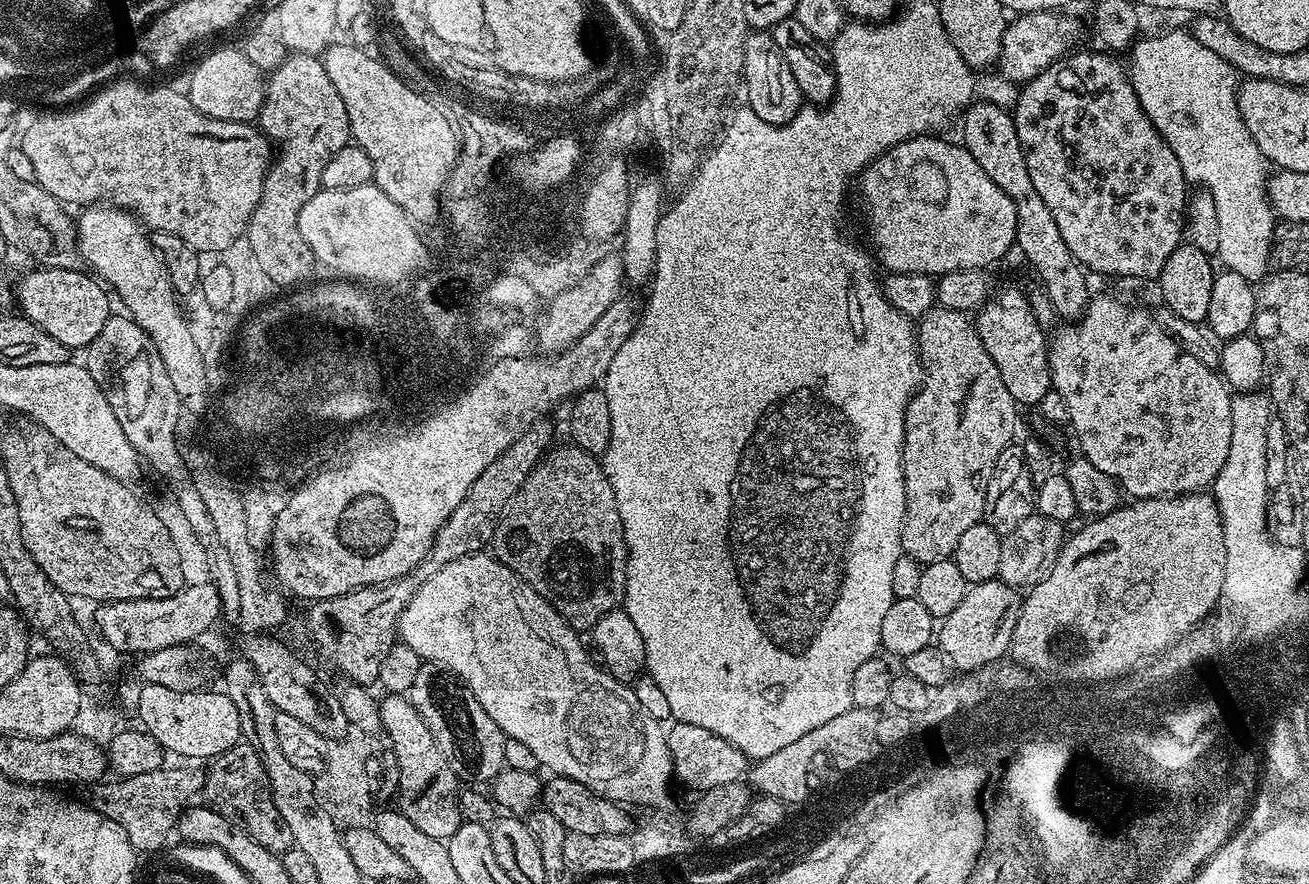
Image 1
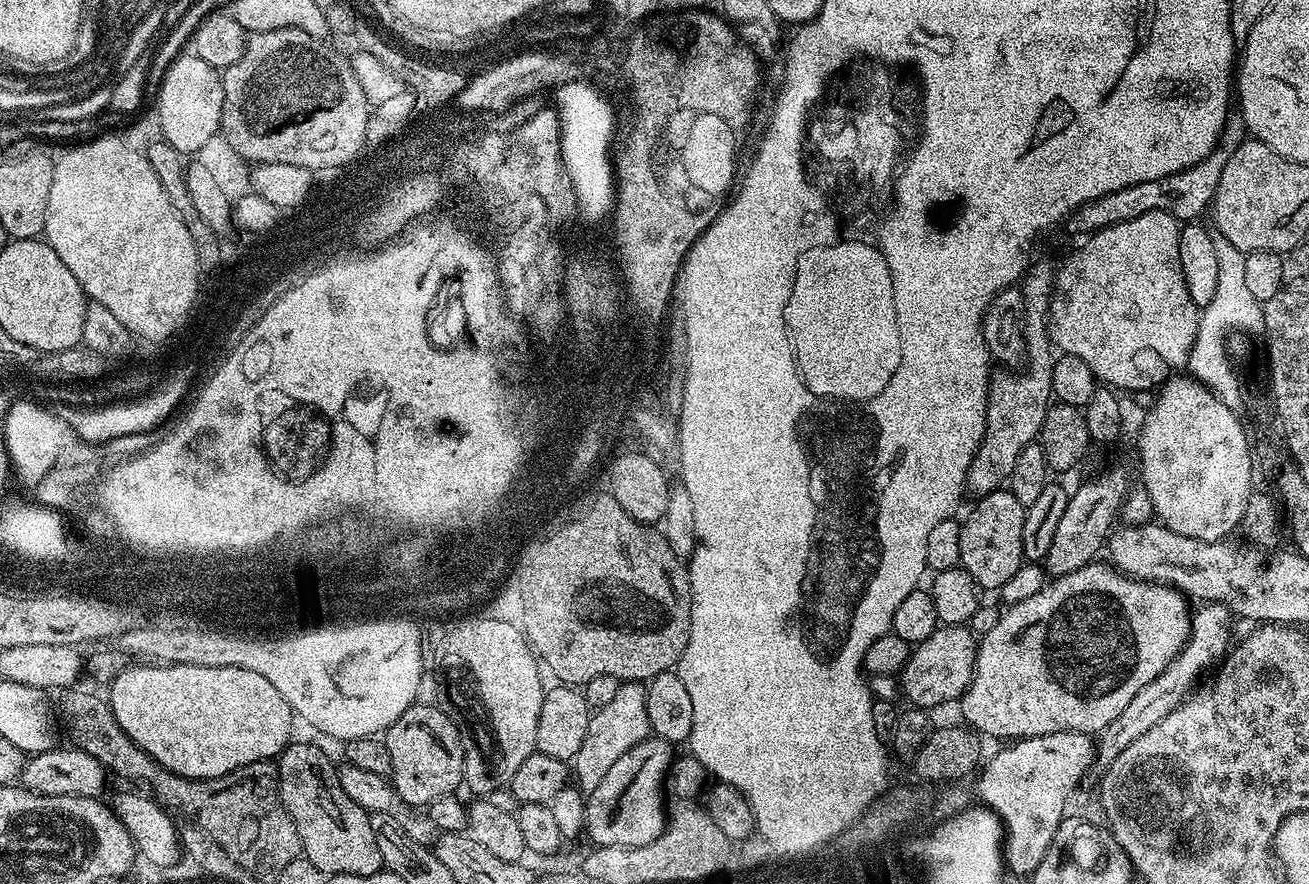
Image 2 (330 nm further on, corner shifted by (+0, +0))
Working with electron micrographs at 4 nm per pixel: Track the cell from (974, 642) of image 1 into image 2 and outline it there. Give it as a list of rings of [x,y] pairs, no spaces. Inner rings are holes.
[[[963,624],[937,626],[926,642],[913,647],[911,658],[898,674],[903,699],[908,699],[909,705],[925,710],[933,710],[939,704],[948,704],[951,700],[952,703],[959,701],[970,686],[976,669],[977,643],[971,627]]]

